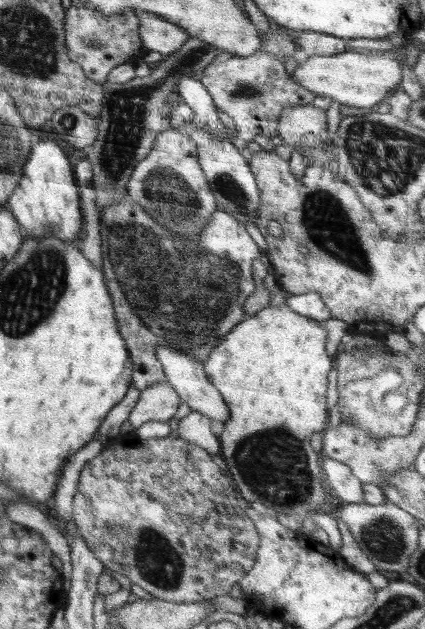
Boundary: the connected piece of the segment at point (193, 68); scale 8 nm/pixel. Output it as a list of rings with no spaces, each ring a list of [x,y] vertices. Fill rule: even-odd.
[[[190,37],[176,52],[153,65],[148,76],[137,74],[130,82],[104,85],[98,138],[85,159],[92,167],[98,212],[103,212],[103,208],[112,203],[122,203],[134,168],[152,151],[156,137],[171,127],[168,117],[170,108],[165,100],[170,95],[176,95],[180,76],[198,77],[219,53],[217,48],[203,40]]]

